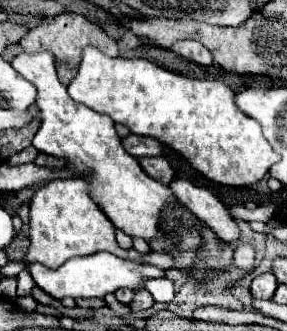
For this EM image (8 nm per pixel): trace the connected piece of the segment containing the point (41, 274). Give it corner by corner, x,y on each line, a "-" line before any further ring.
98,252
92,256
78,256
78,258
70,258
68,262
64,262
60,268
52,270
46,268
44,264
28,264
28,272
32,274
34,282
50,296
62,300
66,296
72,298
104,298
104,294
114,292
118,288
144,288
142,280
146,278
158,278
164,276
164,270
158,266
150,266
150,264
138,264
138,262
130,262
130,260
122,260
110,252

